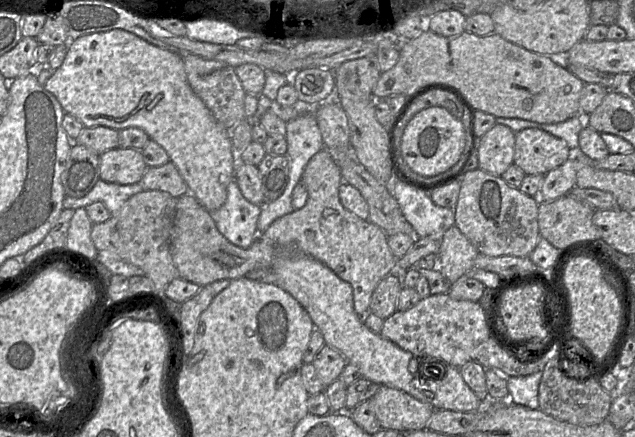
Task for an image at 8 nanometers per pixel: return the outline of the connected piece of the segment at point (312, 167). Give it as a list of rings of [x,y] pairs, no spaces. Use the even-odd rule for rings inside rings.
[[[325,148],[315,154],[308,162],[301,181],[305,184],[308,199],[304,207],[276,219],[264,232],[258,234],[254,243],[243,249],[228,241],[218,230],[215,221],[197,199],[190,193],[177,199],[176,215],[172,227],[171,255],[180,278],[207,286],[219,280],[234,280],[246,277],[256,269],[270,269],[279,256],[304,254],[311,256],[329,267],[340,279],[353,288],[354,310],[360,316],[369,309],[371,296],[379,282],[396,271],[397,258],[388,246],[388,235],[369,220],[363,220],[341,204],[339,187],[344,182],[340,167]]]

